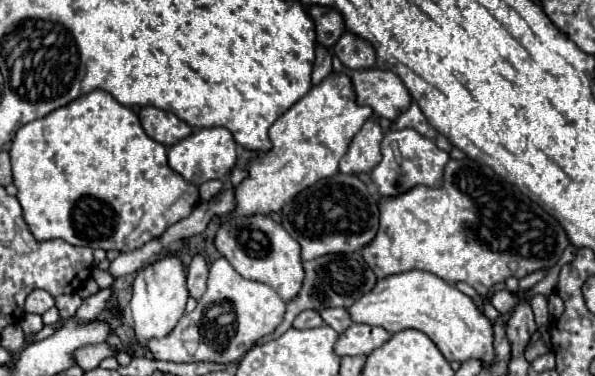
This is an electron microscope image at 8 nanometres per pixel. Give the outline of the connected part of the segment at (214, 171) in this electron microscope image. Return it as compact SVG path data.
M211 127L211 129L197 129L193 135L185 137L183 141L169 147L169 165L173 171L183 175L183 179L199 185L209 179L225 177L237 161L237 143L229 129L225 127Z

